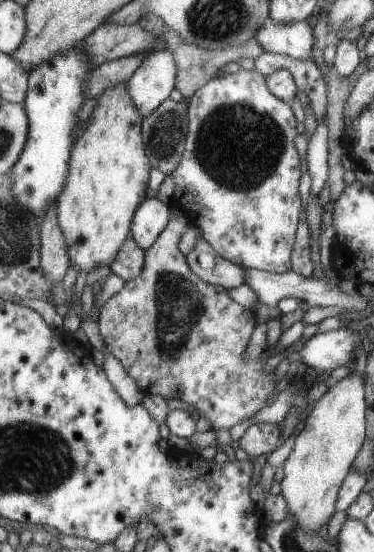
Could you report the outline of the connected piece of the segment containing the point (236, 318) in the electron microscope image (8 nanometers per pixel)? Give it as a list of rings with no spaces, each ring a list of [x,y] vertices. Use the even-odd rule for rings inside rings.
[[[171,208],[170,222],[166,223],[162,233],[155,238],[153,245],[145,250],[145,263],[138,277],[124,282],[123,287],[115,295],[112,295],[100,305],[97,320],[98,330],[101,334],[105,349],[119,361],[125,373],[129,374],[129,377],[135,381],[137,387],[144,394],[157,394],[166,400],[179,398],[183,403],[192,405],[195,409],[202,412],[202,416],[209,421],[213,431],[221,428],[228,430],[230,427],[237,425],[236,423],[241,420],[251,419],[259,409],[264,407],[262,406],[264,401],[271,395],[275,388],[273,383],[277,382],[273,380],[272,372],[269,375],[261,372],[262,365],[265,362],[259,363],[257,358],[251,361],[241,361],[241,353],[243,353],[243,349],[247,345],[247,339],[249,339],[253,327],[256,326],[256,321],[253,321],[253,317],[243,307],[239,307],[236,302],[231,305],[231,299],[227,297],[227,290],[223,290],[222,287],[214,286],[213,284],[205,283],[190,270],[190,266],[186,262],[186,256],[182,254],[177,244],[188,224],[184,215],[179,213],[181,212],[177,208]]]

